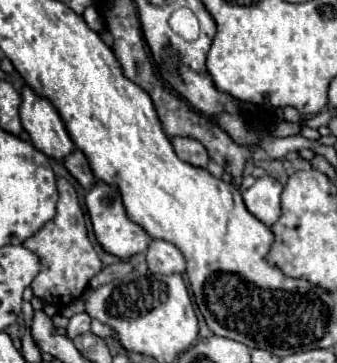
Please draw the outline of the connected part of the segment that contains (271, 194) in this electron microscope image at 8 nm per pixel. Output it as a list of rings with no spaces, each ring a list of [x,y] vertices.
[[[269,175],[259,177],[247,191],[243,191],[243,201],[247,211],[255,215],[261,223],[273,225],[281,215],[281,207],[279,207],[281,191],[283,185],[277,179]]]

